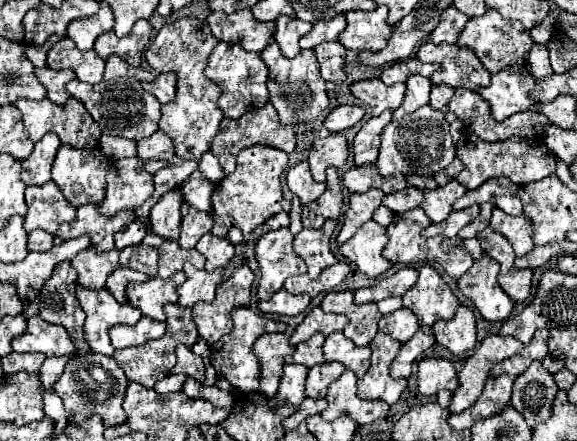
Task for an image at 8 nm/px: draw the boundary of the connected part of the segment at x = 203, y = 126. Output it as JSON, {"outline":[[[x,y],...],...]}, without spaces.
{"outline":[[[179,19],[165,25],[145,51],[145,59],[155,71],[173,71],[177,75],[177,95],[171,103],[161,107],[163,115],[159,121],[159,131],[171,137],[177,159],[201,159],[201,155],[209,151],[211,139],[223,119],[223,113],[217,107],[221,89],[203,73],[205,63],[217,43],[219,39],[213,39],[207,23],[197,19]]]}

